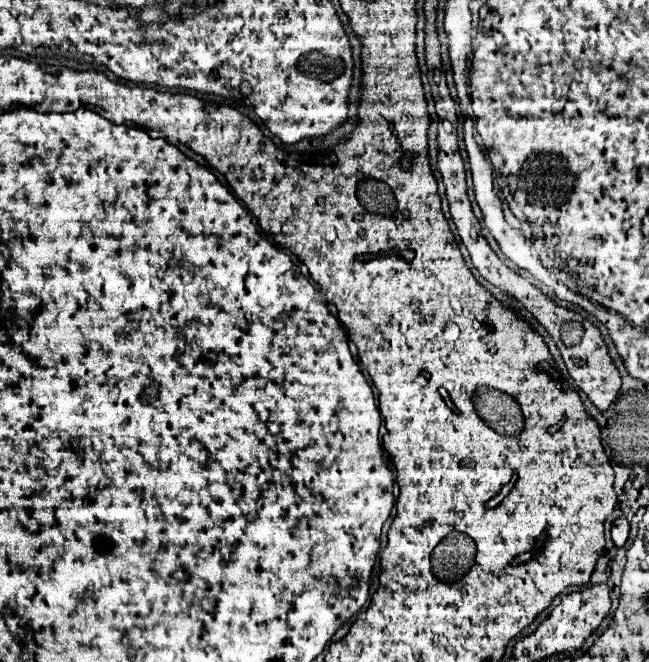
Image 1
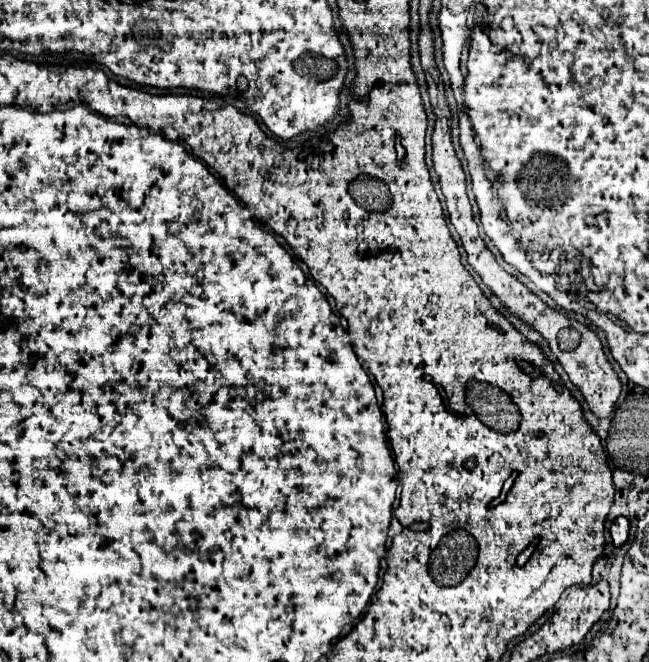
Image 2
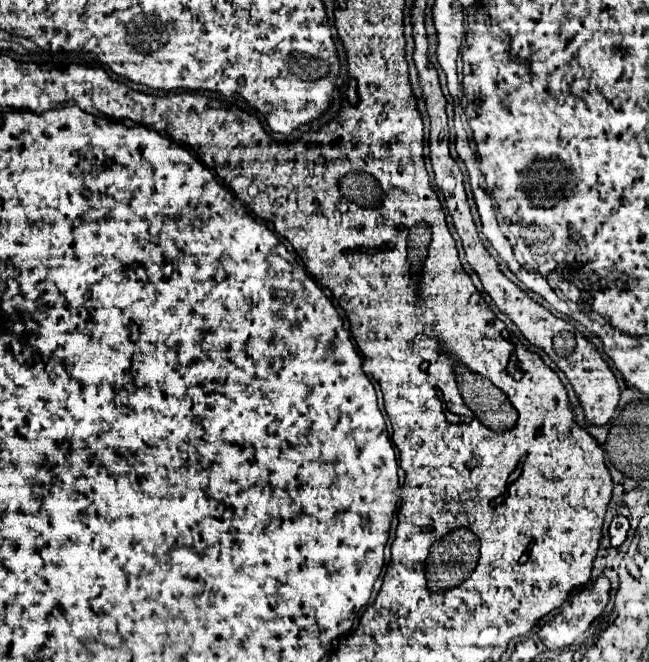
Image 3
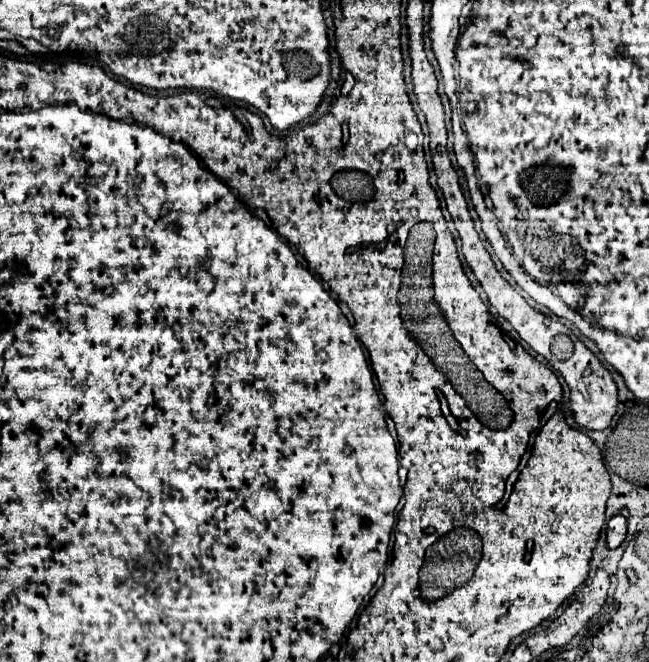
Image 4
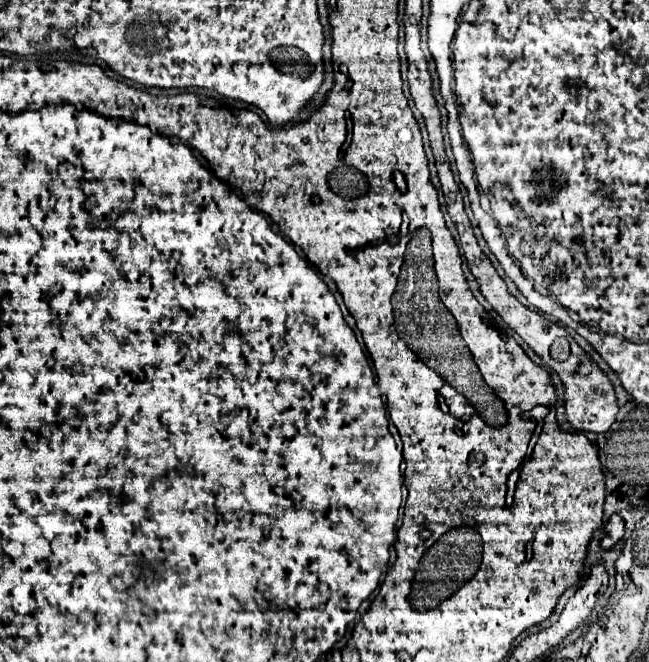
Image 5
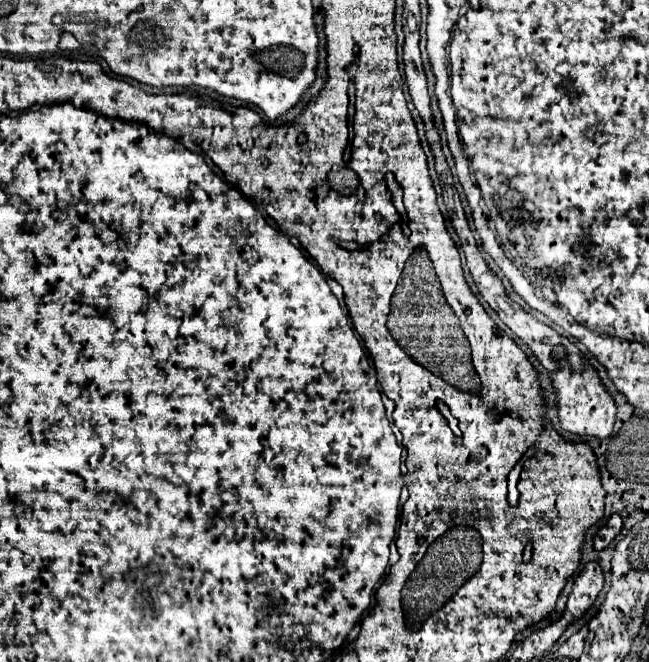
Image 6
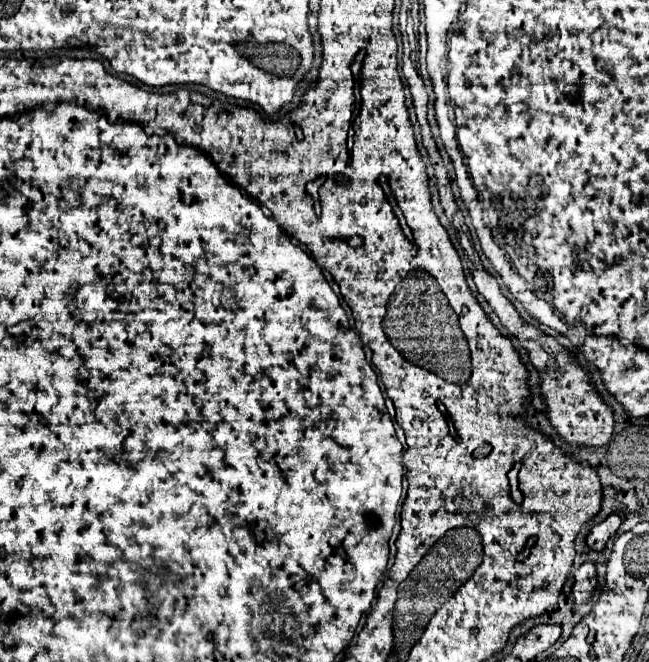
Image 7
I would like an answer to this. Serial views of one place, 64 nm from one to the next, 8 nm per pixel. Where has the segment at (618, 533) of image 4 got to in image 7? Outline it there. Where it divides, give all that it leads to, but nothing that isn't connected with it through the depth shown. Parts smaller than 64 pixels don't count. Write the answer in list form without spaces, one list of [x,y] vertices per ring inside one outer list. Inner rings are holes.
[[[616,514],[616,516],[608,516],[604,522],[592,526],[592,530],[590,530],[588,536],[586,536],[586,546],[588,546],[590,550],[598,550],[598,552],[604,550],[608,538],[614,536],[616,530],[620,528],[620,522],[622,522],[622,520],[620,520],[620,516]]]

